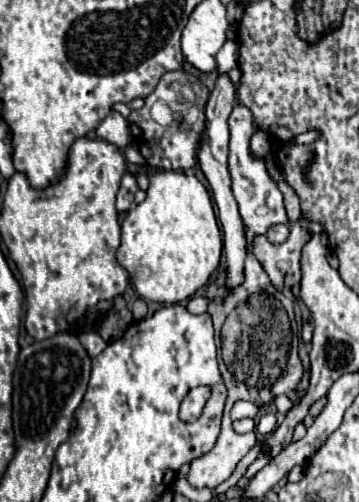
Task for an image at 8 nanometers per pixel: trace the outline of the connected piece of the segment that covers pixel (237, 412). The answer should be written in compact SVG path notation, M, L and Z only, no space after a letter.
M238 401L234 404L231 410L231 419L233 421L242 418L254 418L259 411L259 408L249 401Z

